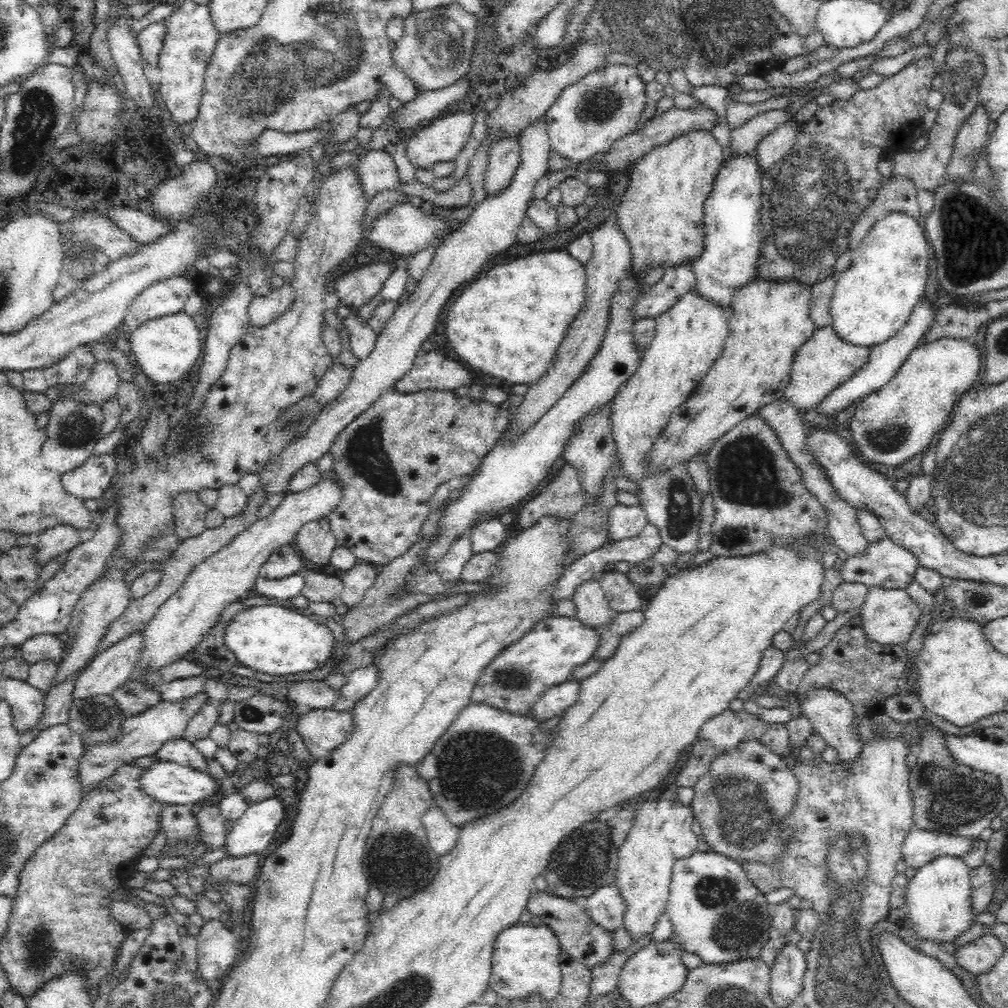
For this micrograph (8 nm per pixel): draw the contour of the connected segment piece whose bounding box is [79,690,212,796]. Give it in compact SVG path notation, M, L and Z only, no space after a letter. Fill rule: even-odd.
M203 690L183 700L160 700L152 708L126 718L117 732L116 743L87 745L79 760L83 796L96 788L96 784L111 777L119 766L126 765L136 758L149 757L157 753L165 742L180 739L190 719L208 702L212 702L212 699Z

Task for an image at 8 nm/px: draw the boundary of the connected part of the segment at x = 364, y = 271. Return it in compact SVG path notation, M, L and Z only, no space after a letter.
M374 260L344 272L344 276L338 276L334 292L339 302L356 312L357 308L380 292L390 273L389 263Z

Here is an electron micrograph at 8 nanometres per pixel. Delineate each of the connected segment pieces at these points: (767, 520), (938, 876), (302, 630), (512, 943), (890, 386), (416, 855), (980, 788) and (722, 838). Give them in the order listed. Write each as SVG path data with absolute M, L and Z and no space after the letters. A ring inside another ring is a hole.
M758 414L744 418L720 436L708 450L707 463L709 489L712 490L713 506L716 509L712 526L714 542L709 550L716 557L748 557L772 548L774 540L780 541L780 544L792 544L808 539L811 535L814 539L826 537L824 551L829 551L833 547L833 539L827 530L825 508L816 501L816 496L804 487L800 472L792 460L788 459L787 452L776 437L776 432Z
M938 856L921 866L909 880L906 892L908 920L914 924L914 932L920 940L950 942L956 934L966 932L972 926L974 914L970 911L970 869L958 856Z
M256 604L232 616L232 620L224 628L224 642L243 666L266 674L298 674L298 672L310 672L324 666L332 653L334 636L325 625L288 607L280 604Z
M519 923L500 931L492 946L488 990L498 994L500 1001L518 1004L529 996L540 996L552 1002L560 993L560 943L548 925Z
M944 337L918 345L908 360L901 364L892 380L882 388L876 389L876 392L860 399L854 406L849 427L854 434L853 442L858 450L870 461L886 466L898 466L913 458L914 454L922 454L922 450L930 444L934 434L942 432L942 426L946 424L956 402L967 390L977 385L981 367L980 355L982 353L972 338Z
M398 764L391 790L385 797L370 824L362 856L368 884L382 894L398 894L406 898L420 892L434 881L439 868L439 856L427 839L426 827L421 823L424 813L435 804L428 783L421 778L415 766Z
M926 721L914 722L923 732L919 742L916 764L909 768L908 785L911 789L914 828L933 833L960 835L974 840L1007 806L998 778L990 772L976 770L956 763L943 748L944 736Z
M746 740L734 750L716 756L708 771L696 780L692 788L694 799L689 806L700 824L701 839L709 845L710 850L735 861L764 863L770 867L781 865L783 854L793 837L793 828L789 828L785 820L793 811L800 792L799 782L784 757L769 750L759 740Z

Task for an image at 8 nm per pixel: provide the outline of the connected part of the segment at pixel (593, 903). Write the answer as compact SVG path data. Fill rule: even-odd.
M615 884L602 885L587 898L586 912L592 923L614 932L623 926L624 901Z

